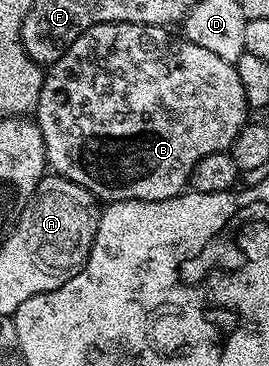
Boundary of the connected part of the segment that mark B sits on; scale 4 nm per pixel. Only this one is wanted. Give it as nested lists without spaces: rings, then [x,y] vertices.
[[[99,23],[83,31],[68,46],[66,53],[44,71],[42,93],[38,93],[34,118],[40,126],[42,141],[46,145],[48,167],[55,174],[82,185],[100,201],[121,203],[123,199],[141,199],[147,203],[157,203],[163,199],[173,199],[188,187],[188,178],[192,176],[194,165],[198,165],[202,157],[210,157],[210,153],[228,151],[231,148],[232,142],[250,119],[246,93],[242,93],[242,81],[238,81],[235,63],[222,61],[218,53],[210,53],[210,49],[202,49],[202,45],[189,43],[183,37],[175,39],[172,33],[166,27],[141,23]]]

